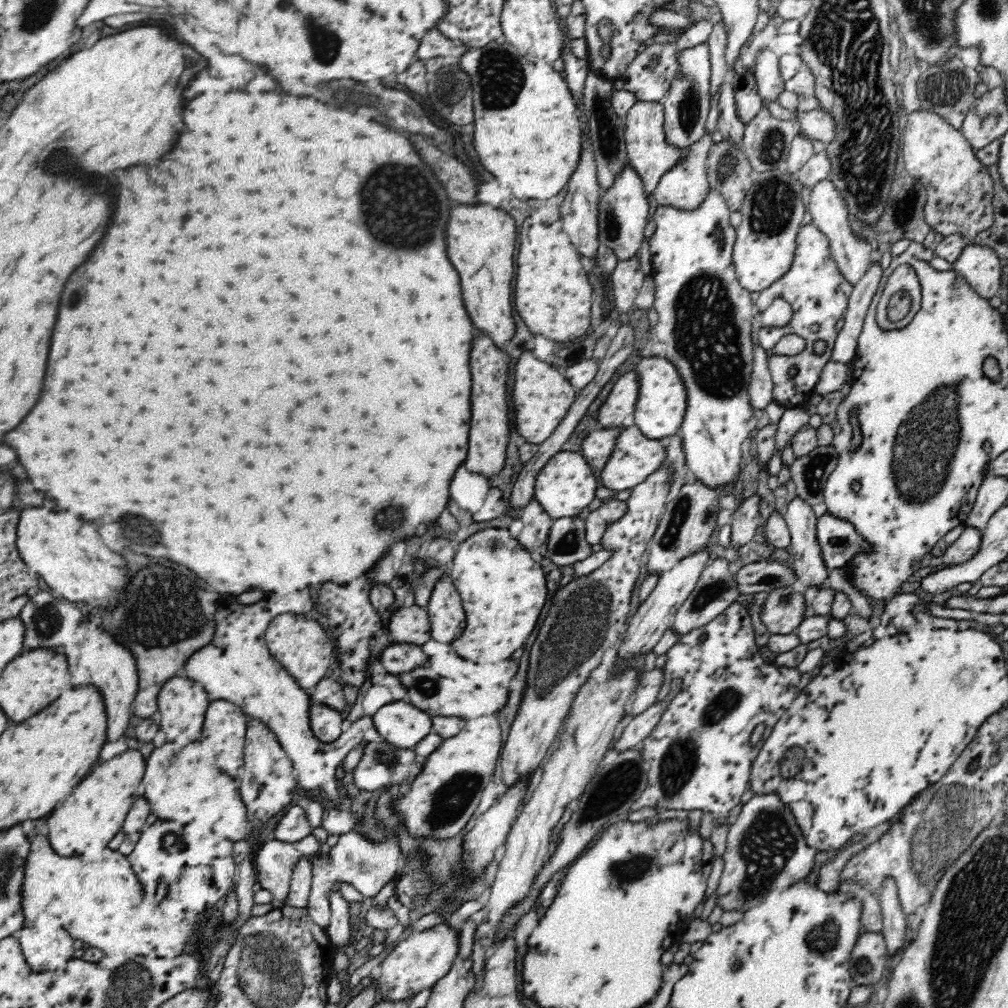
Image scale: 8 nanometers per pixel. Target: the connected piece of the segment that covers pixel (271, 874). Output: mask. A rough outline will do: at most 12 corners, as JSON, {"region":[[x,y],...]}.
{"region":[[309,835],[294,844],[270,840],[254,850],[256,878],[284,906],[295,864],[317,856]]}

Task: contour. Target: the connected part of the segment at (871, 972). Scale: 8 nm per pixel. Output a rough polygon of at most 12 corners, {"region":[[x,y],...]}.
{"region":[[866,931],[851,952],[853,985],[882,979],[888,947],[880,932]]}

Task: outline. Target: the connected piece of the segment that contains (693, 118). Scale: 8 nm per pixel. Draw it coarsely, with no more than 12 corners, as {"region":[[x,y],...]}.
{"region":[[708,43],[677,56],[663,103],[666,141],[686,149],[706,133]]}

